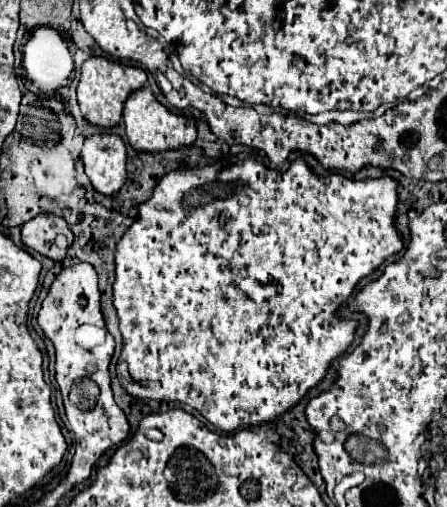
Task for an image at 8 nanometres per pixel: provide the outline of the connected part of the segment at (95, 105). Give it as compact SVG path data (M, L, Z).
M99 56L85 60L85 64L81 68L81 80L77 86L77 102L79 102L83 118L93 126L113 128L121 120L123 104L129 98L129 94L143 88L145 82L147 82L147 74L141 68L123 66L119 62L111 62L107 58L99 58Z

